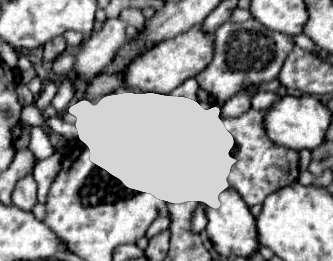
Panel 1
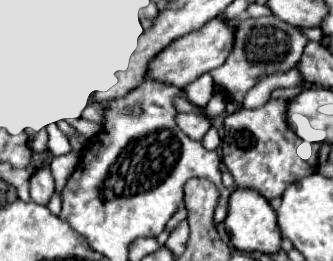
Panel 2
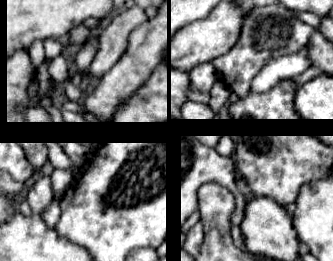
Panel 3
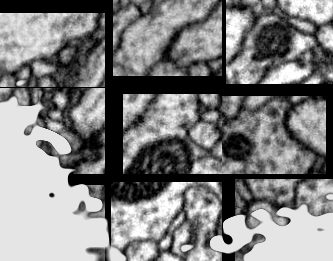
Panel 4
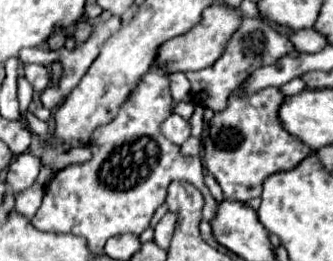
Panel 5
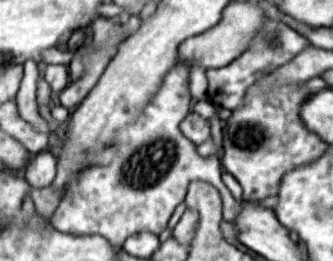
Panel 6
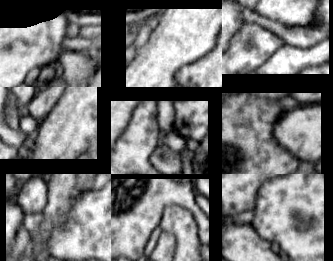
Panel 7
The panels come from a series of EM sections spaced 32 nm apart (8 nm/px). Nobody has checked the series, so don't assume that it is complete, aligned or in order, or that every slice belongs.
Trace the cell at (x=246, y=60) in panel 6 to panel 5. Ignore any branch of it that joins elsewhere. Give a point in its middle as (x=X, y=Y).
(x=256, y=45)

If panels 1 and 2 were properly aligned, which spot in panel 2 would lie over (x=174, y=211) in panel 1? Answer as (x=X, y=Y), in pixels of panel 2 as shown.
(x=192, y=206)

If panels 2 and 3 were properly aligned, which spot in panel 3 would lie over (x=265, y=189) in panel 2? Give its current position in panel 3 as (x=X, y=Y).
(x=279, y=194)

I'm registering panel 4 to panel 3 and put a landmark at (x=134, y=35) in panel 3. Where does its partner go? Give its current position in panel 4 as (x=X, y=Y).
(x=129, y=33)

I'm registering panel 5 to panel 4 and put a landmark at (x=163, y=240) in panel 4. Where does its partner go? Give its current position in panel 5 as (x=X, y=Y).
(x=145, y=233)

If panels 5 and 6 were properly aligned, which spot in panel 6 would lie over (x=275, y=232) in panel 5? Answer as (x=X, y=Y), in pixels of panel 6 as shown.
(x=294, y=231)

